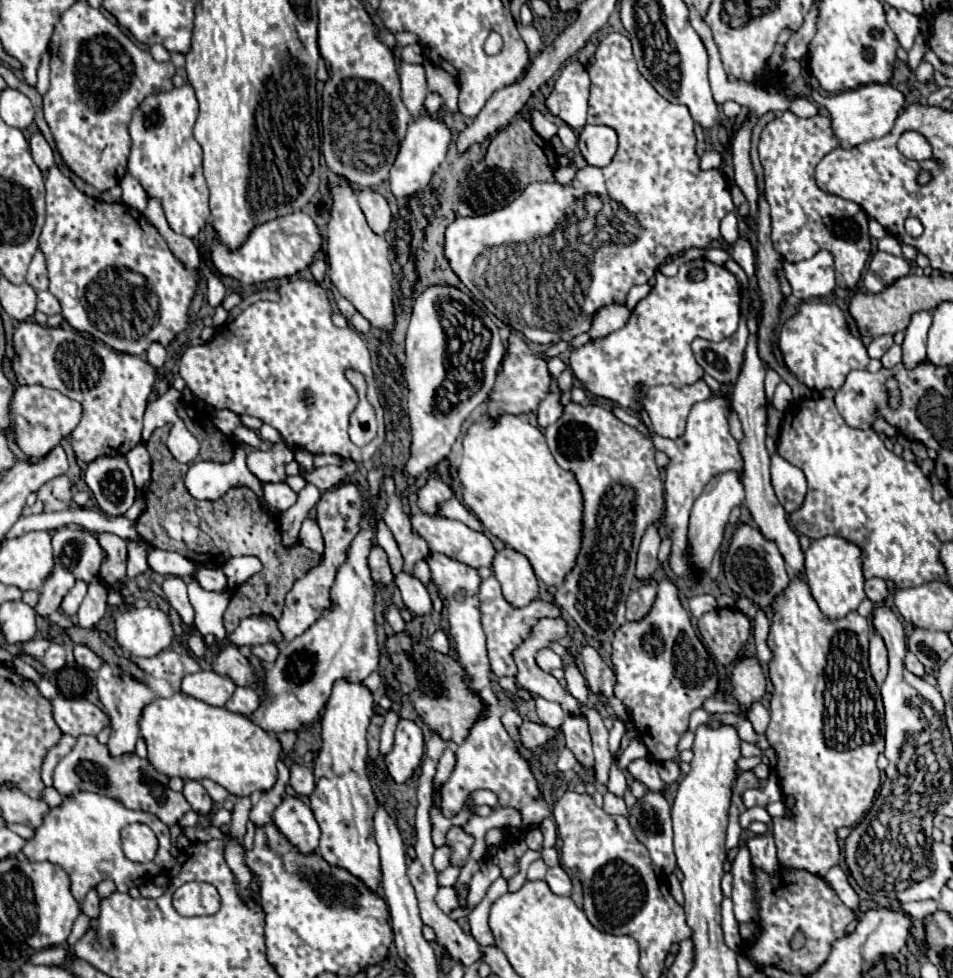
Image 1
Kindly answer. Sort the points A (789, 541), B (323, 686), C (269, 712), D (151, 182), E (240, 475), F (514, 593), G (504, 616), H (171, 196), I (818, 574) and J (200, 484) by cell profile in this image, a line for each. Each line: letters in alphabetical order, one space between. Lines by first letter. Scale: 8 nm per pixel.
A
B C
D H
E J
F
G
I

